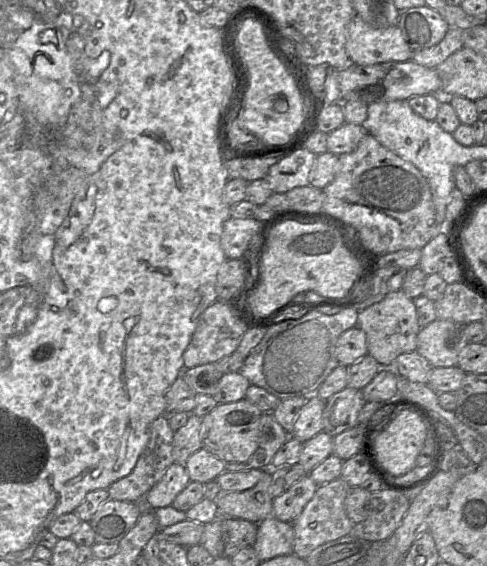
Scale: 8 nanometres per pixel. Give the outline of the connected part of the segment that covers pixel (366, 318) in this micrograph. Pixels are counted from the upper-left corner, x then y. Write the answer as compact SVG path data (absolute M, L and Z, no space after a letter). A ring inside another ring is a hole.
M403 290L388 293L380 302L359 311L357 326L367 337L368 354L383 367L393 367L396 358L406 352L416 351L420 325L414 299Z

